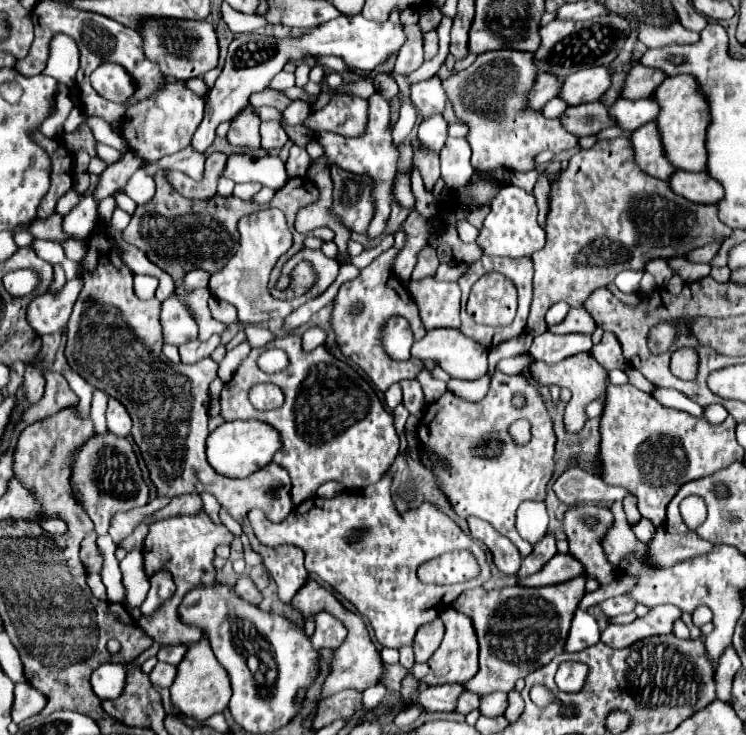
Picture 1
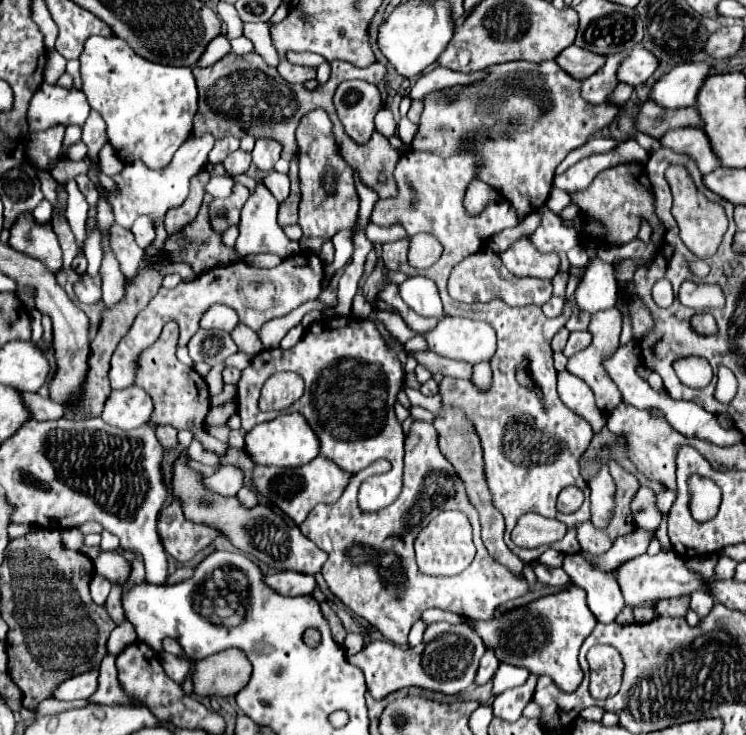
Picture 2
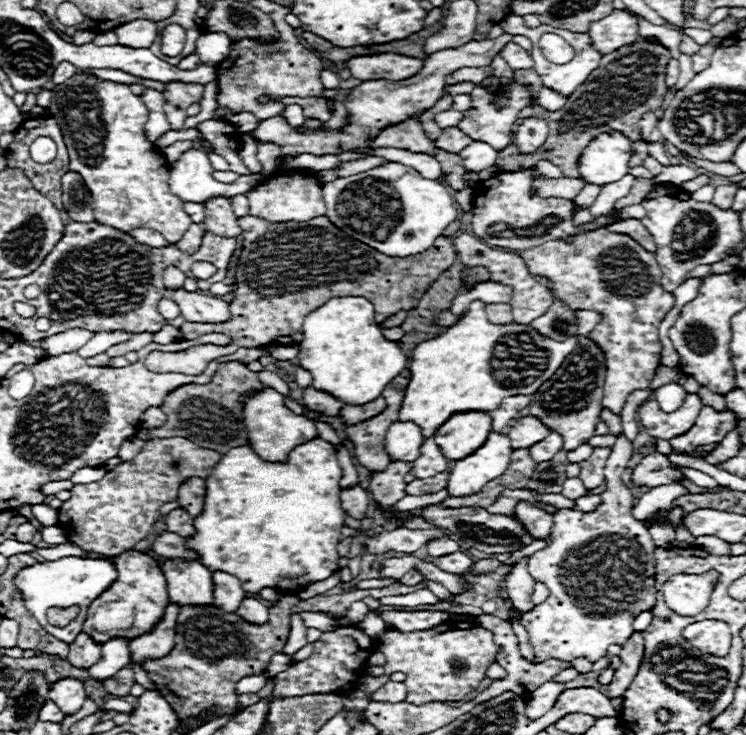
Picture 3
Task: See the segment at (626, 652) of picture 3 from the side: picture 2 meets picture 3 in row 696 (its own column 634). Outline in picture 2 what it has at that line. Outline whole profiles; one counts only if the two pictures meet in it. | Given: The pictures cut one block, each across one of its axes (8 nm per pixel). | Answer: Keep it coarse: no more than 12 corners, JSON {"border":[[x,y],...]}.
{"border":[[652,606],[634,608],[636,622],[650,622],[656,618]]}

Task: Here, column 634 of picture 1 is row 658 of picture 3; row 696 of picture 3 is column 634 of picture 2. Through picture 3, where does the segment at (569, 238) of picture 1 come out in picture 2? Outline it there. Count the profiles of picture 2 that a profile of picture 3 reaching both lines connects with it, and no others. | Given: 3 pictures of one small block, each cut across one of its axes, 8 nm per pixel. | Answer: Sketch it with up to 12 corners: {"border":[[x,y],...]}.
{"border":[[640,164],[602,170],[572,202],[598,218],[610,242],[636,238],[656,228],[652,186]]}

